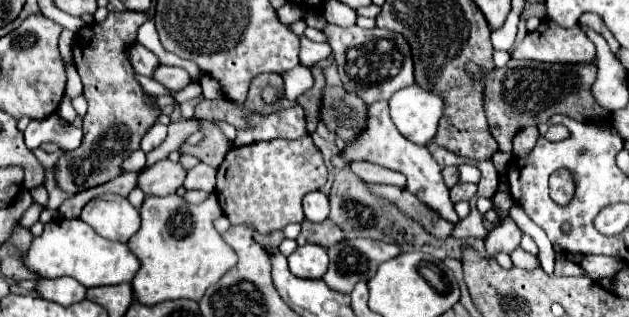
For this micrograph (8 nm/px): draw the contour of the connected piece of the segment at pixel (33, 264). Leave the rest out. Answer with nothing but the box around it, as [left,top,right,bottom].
[27,220,139,286]

